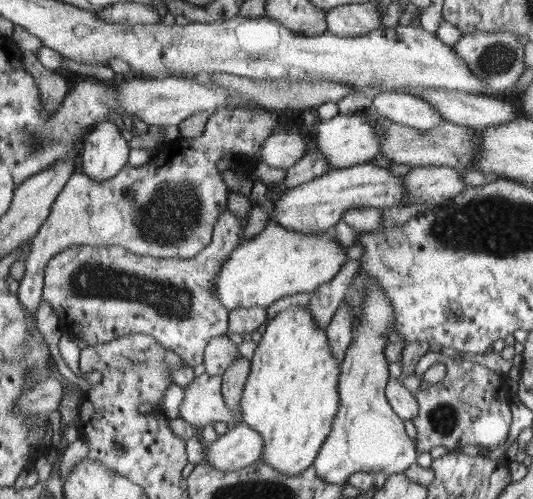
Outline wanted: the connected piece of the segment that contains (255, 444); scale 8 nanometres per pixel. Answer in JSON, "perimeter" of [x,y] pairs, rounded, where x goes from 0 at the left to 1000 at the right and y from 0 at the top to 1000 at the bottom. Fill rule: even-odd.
{"perimeter":[[[443,848],[383,900],[383,924],[417,946],[445,944],[488,926],[492,900],[492,876],[465,850]]]}

